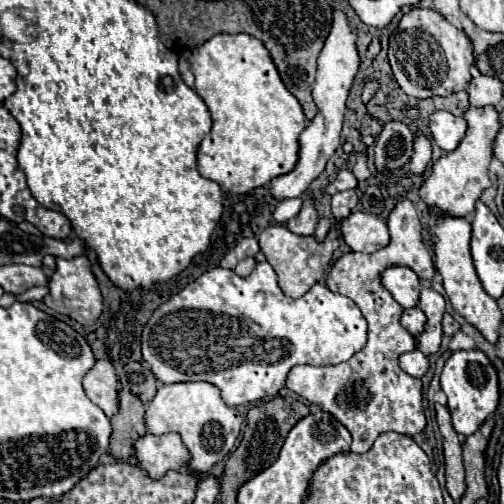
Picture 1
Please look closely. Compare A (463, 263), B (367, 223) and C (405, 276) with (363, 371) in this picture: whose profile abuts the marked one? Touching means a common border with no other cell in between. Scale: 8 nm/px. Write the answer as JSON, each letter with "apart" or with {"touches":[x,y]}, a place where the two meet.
{"A":{"touches":[435,268]},"B":{"touches":[378,248]},"C":{"touches":[388,290]}}

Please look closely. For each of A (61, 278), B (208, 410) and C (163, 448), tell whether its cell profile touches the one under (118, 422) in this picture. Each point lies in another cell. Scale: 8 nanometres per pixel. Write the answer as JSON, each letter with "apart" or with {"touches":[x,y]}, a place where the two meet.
{"A":"apart","B":{"touches":[144,419]},"C":{"touches":[135,441]}}

